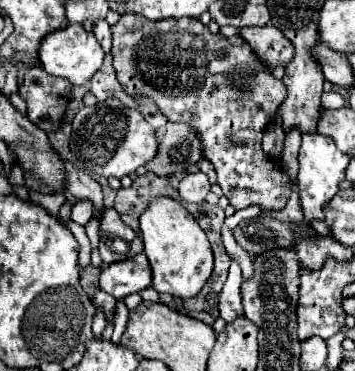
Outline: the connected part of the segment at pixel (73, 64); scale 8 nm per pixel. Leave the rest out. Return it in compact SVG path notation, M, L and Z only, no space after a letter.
M66 25L64 29L56 29L48 33L40 41L40 49L38 49L40 67L44 67L48 75L68 79L72 85L84 85L86 81L90 81L90 77L100 69L102 59L104 59L104 51L100 43L96 41L94 33L84 31L82 25Z

